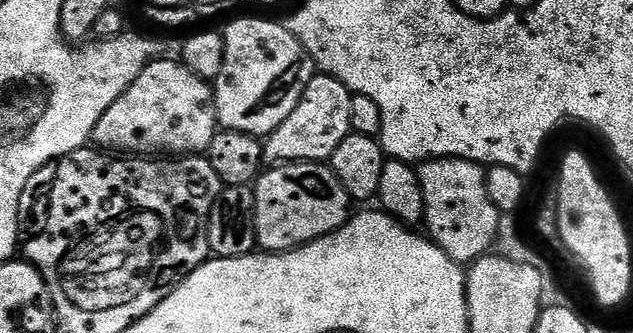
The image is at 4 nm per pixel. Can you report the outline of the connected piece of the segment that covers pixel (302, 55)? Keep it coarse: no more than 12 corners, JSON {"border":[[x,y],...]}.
{"border":[[287,24],[222,29],[220,129],[267,138],[298,107],[312,58]]}

